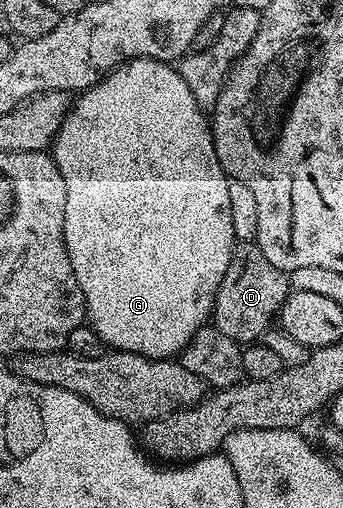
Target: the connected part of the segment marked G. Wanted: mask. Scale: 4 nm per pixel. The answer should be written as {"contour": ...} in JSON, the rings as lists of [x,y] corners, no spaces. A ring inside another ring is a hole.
{"contour":[[[129,60],[98,80],[93,87],[78,93],[71,111],[63,119],[61,130],[55,135],[53,159],[67,187],[65,246],[69,250],[73,274],[77,274],[77,282],[87,303],[86,319],[90,326],[108,349],[141,354],[150,360],[178,357],[193,334],[208,323],[221,278],[225,278],[225,270],[229,270],[229,258],[237,243],[233,218],[229,215],[229,177],[217,158],[208,113],[197,106],[197,98],[193,98],[193,90],[185,86],[185,78],[181,78],[178,67],[161,60]]]}

